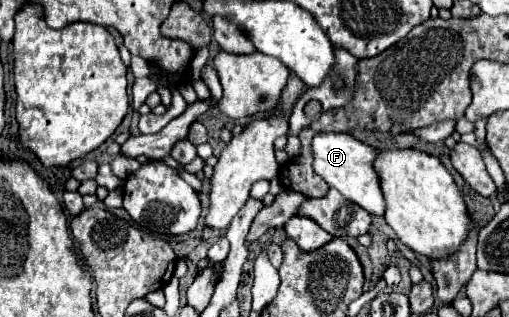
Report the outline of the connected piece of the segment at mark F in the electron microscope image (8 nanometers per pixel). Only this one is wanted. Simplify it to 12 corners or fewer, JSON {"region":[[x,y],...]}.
{"region":[[316,134],[314,172],[372,216],[386,202],[376,148]]}

